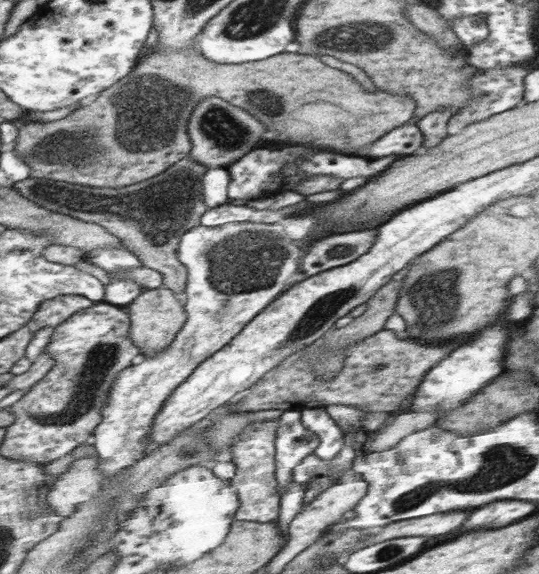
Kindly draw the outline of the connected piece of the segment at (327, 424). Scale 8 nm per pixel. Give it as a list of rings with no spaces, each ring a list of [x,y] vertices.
[[[305,405],[300,409],[302,425],[312,432],[316,432],[320,443],[316,447],[315,455],[330,462],[344,446],[344,432],[325,412],[325,407]]]

